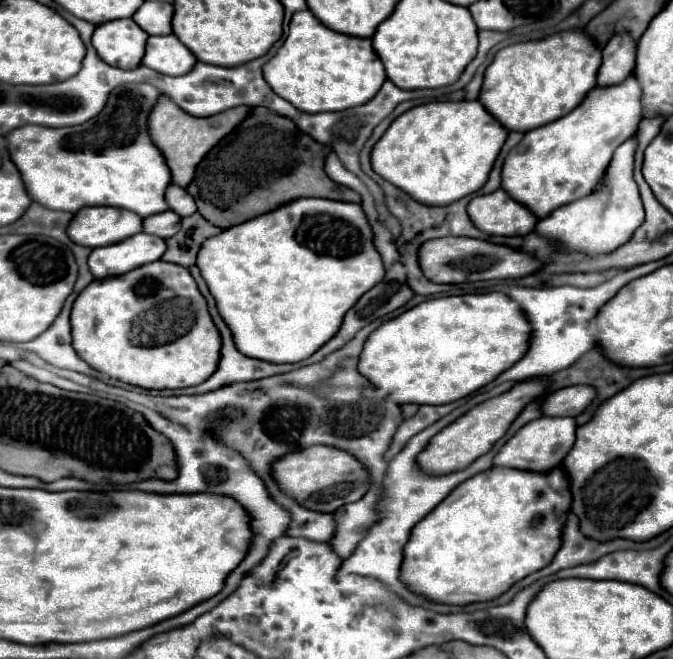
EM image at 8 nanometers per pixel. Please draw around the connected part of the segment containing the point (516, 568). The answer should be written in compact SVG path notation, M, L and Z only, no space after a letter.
M560 466L554 468L552 472L546 472L546 474L516 472L512 468L490 468L486 472L480 472L474 478L468 478L460 486L456 486L426 518L422 518L412 528L412 536L408 540L408 546L404 546L404 566L400 566L400 580L404 580L404 584L408 584L408 588L412 588L412 592L416 592L418 596L422 596L430 602L436 602L436 604L466 606L466 604L474 604L474 602L490 602L490 600L502 596L518 580L526 578L528 574L532 574L536 570L542 570L544 566L548 566L552 562L556 550L560 548L560 530L564 526L566 512L570 508L570 500L572 498L570 498L570 490L568 490L568 480L566 480L564 470Z

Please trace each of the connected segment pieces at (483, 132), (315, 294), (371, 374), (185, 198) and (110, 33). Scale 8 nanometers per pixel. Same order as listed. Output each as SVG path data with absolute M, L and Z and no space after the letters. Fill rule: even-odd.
M478 100L430 102L398 116L370 152L372 170L426 206L446 206L480 190L508 136Z
M298 198L212 236L200 248L196 266L232 332L236 348L252 358L292 364L312 356L330 340L356 300L384 278L384 266L374 250L372 230L360 204L324 198Z
M500 292L492 294L466 294L466 296L448 296L426 300L400 316L384 322L380 328L368 336L358 360L358 372L374 384L380 396L394 400L396 404L450 404L454 400L466 398L478 388L492 382L498 374L516 364L524 350L528 348L530 326L520 314L520 308Z
M170 184L166 188L166 202L170 206L172 212L176 212L178 216L190 216L196 212L196 204L194 204L194 198L180 186L174 186Z
M132 18L100 24L92 36L98 56L116 68L136 68L142 62L148 34Z

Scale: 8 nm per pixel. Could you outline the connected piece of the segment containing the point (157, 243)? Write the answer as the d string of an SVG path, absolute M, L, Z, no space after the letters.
M136 234L118 244L94 248L88 256L88 266L94 278L120 276L148 262L156 262L166 250L166 244L158 236Z

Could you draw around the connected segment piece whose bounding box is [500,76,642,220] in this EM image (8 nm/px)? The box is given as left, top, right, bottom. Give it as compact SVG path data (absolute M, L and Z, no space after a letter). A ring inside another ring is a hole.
M628 76L620 86L608 86L608 88L594 88L588 92L584 102L576 106L568 116L562 116L560 120L534 128L510 150L510 154L504 160L502 166L502 182L500 188L516 202L526 206L538 220L548 216L560 206L572 204L592 192L598 178L602 176L604 168L612 160L614 150L636 132L640 124L640 84L634 76Z

